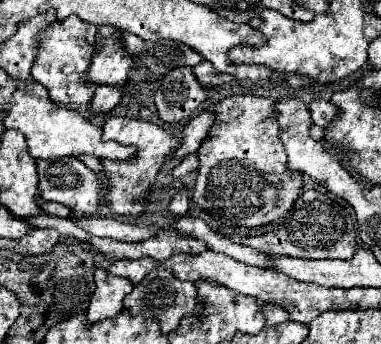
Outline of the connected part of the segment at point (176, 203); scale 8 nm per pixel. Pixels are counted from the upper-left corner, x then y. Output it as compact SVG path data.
M188 190L178 192L178 194L172 198L170 206L168 206L170 214L174 214L174 216L184 216L184 214L188 212L188 202L190 202L190 194L188 194Z

